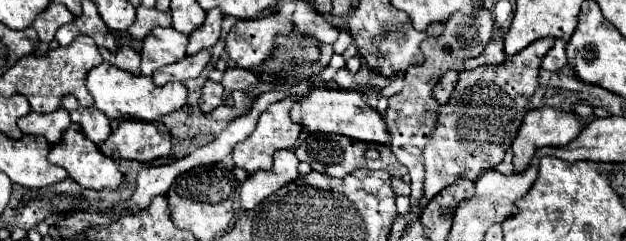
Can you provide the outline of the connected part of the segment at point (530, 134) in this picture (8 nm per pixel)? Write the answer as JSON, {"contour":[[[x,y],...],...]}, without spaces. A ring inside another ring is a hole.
{"contour":[[[554,107],[530,109],[510,147],[514,173],[522,173],[530,165],[536,149],[542,145],[570,143],[582,131],[582,127],[584,123],[580,123],[574,113]]]}

